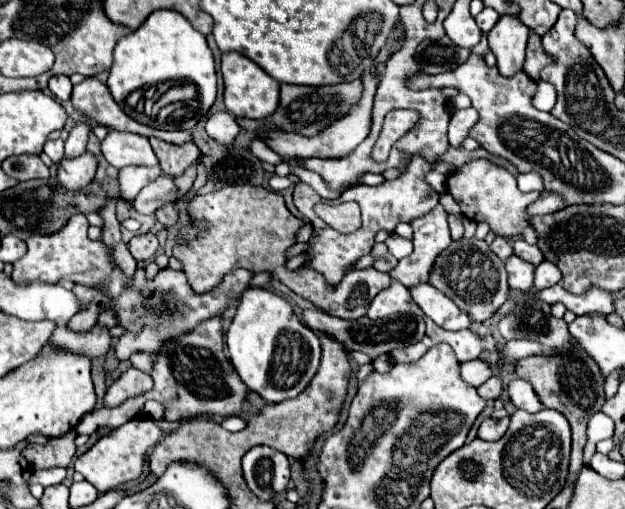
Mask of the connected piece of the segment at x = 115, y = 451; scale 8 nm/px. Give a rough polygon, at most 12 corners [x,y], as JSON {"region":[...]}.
{"region":[[145,414],[101,436],[73,468],[99,492],[143,474],[163,430]]}

